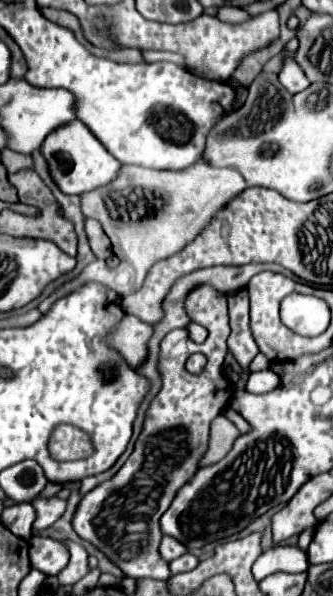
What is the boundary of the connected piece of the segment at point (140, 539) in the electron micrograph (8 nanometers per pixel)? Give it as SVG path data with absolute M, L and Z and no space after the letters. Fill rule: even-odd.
M187 332L181 334L183 338L177 338L177 342L183 344L177 346L189 344L191 348L159 352L157 370L161 374L161 390L149 404L145 428L135 442L137 450L131 452L123 468L111 480L83 496L73 518L73 530L79 538L99 548L129 578L167 580L171 576L169 564L161 560L159 554L163 538L159 518L169 508L177 490L197 472L199 458L207 450L209 424L221 414L231 398L231 382L221 372L227 344L217 344L217 348L213 348L213 344L191 342ZM195 352L207 356L207 366L201 374L189 374L185 370L185 360Z

